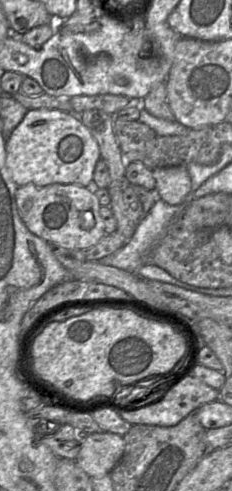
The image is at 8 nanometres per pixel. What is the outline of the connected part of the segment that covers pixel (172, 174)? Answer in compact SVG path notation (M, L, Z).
M168 166L152 170L158 198L169 205L183 202L191 188L191 180L184 166Z

